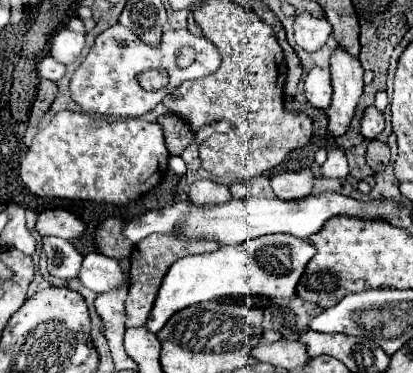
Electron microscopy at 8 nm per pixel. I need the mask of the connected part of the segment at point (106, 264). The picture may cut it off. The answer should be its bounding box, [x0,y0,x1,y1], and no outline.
[80,252,126,294]

